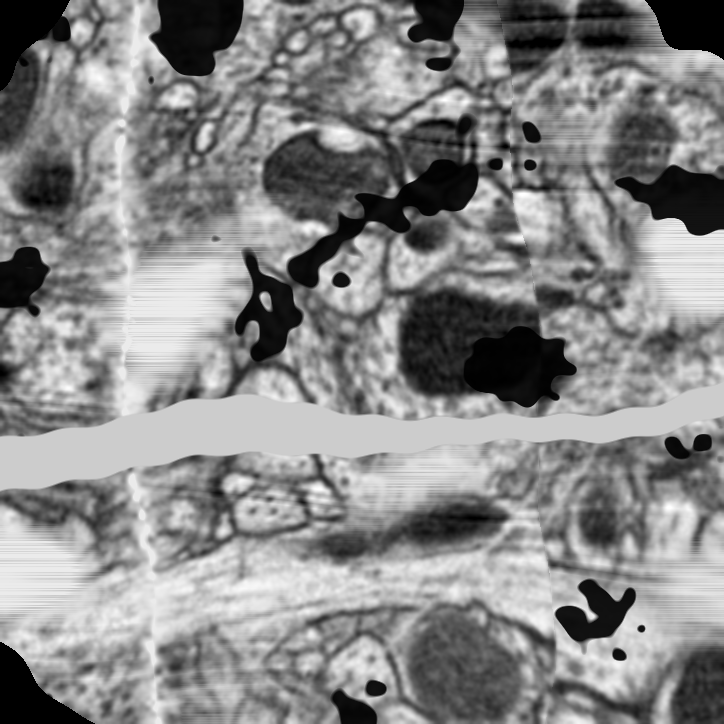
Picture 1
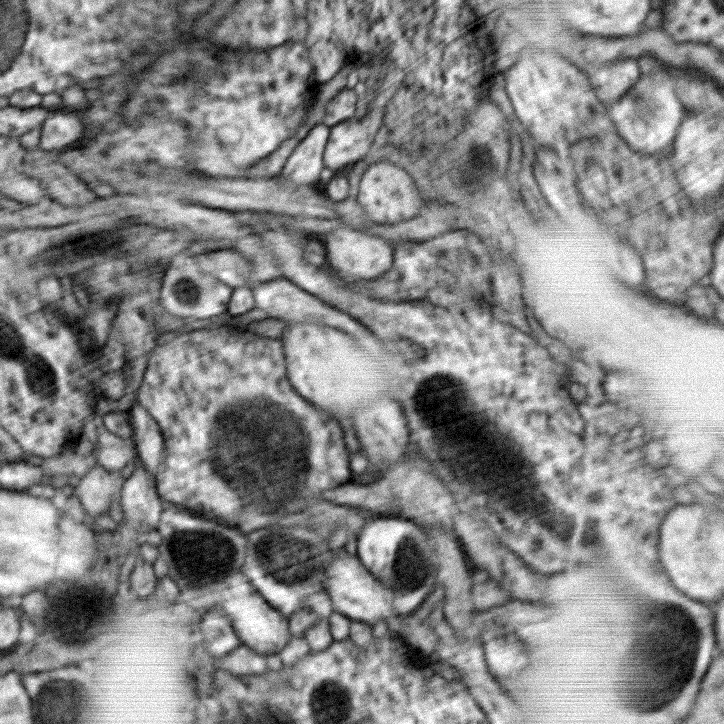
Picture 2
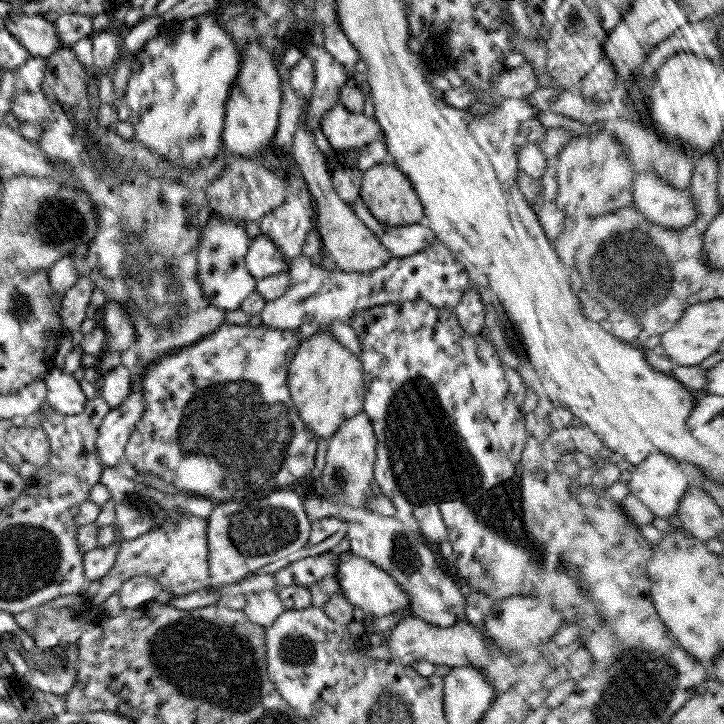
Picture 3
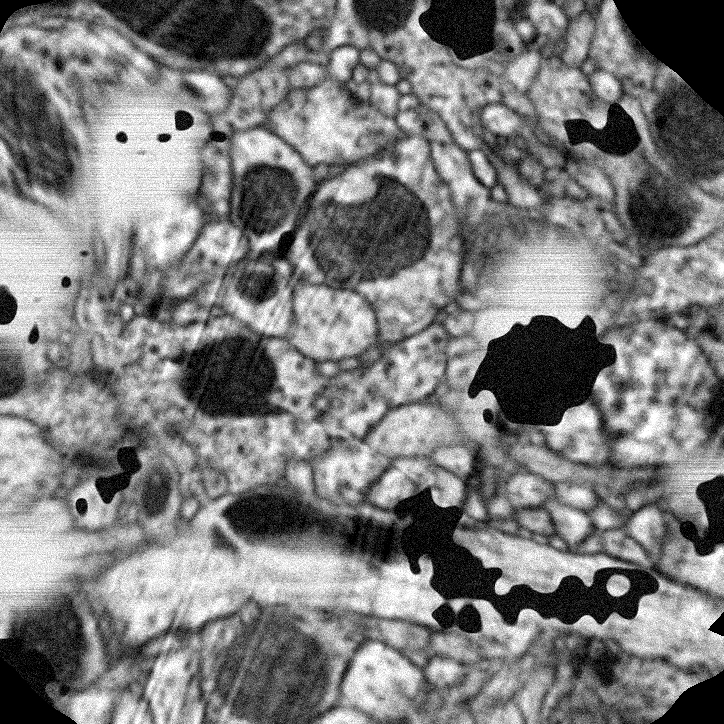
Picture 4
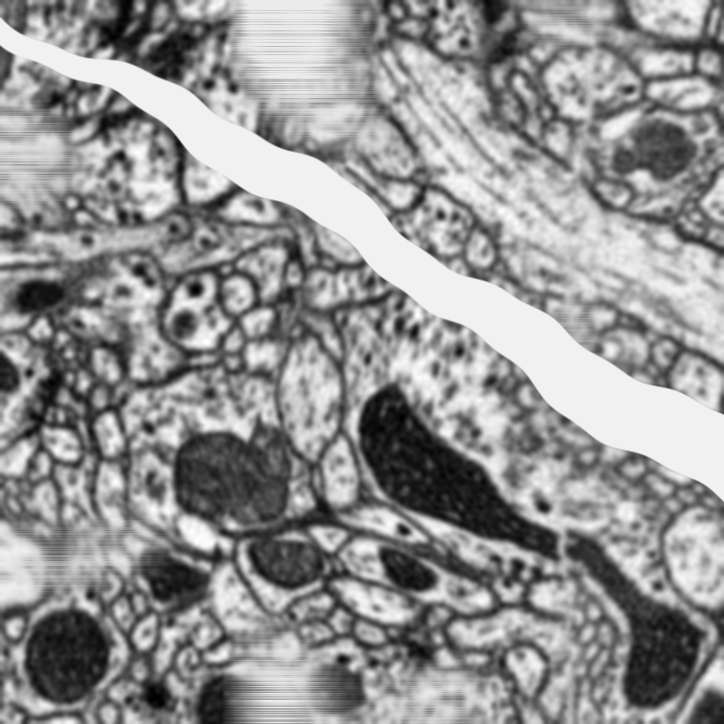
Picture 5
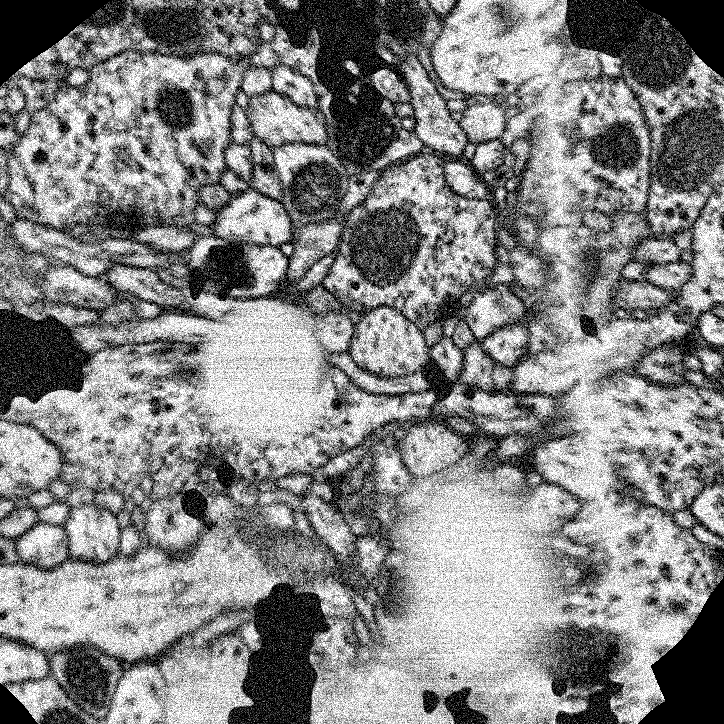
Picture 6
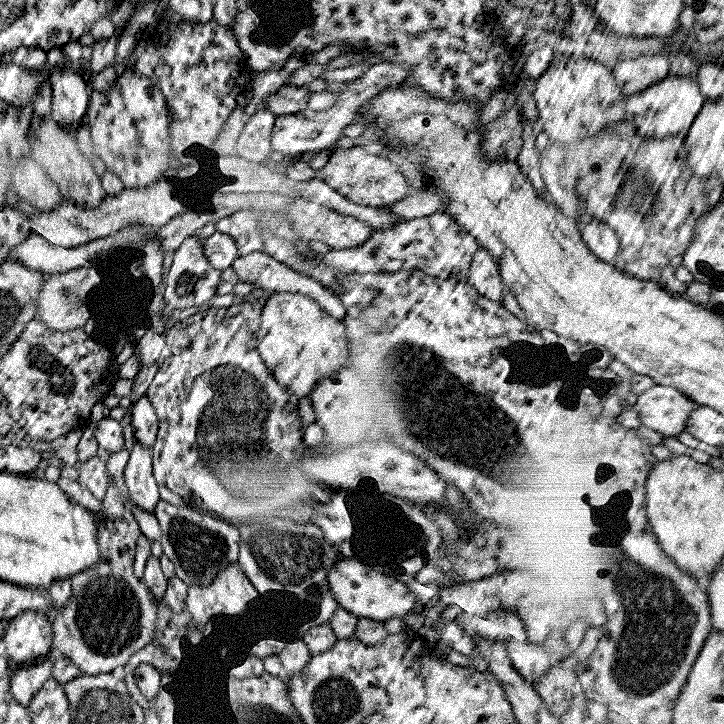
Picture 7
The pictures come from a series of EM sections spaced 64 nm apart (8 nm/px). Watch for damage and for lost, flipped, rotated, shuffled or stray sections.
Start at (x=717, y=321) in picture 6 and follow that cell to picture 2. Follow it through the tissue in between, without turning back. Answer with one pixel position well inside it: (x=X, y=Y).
(x=61, y=129)

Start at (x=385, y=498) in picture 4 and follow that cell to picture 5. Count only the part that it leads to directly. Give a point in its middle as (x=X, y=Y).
(x=399, y=196)

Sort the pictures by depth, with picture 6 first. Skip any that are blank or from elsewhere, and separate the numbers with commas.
6, 2, 7, 5, 3, 1, 4

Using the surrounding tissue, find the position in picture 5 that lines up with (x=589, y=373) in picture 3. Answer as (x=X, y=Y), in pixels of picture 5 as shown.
(x=619, y=263)

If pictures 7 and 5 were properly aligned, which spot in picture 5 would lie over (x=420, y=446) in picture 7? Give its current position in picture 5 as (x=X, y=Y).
(x=391, y=495)

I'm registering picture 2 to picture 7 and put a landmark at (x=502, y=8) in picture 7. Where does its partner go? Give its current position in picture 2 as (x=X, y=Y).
(x=474, y=1)

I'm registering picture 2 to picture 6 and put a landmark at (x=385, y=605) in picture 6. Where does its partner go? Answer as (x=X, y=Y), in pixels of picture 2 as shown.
(x=492, y=168)

